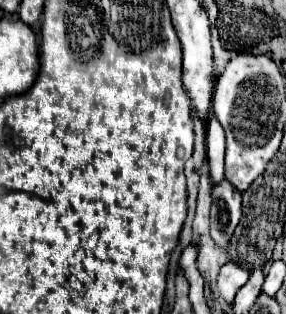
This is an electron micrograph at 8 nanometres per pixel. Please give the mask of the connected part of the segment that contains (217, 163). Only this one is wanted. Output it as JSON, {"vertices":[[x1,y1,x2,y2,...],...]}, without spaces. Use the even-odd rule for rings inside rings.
{"vertices":[[212,117,206,127,206,157,208,157,208,167,210,167,210,177,212,183,218,185,224,179,224,129,220,127,218,119]]}

